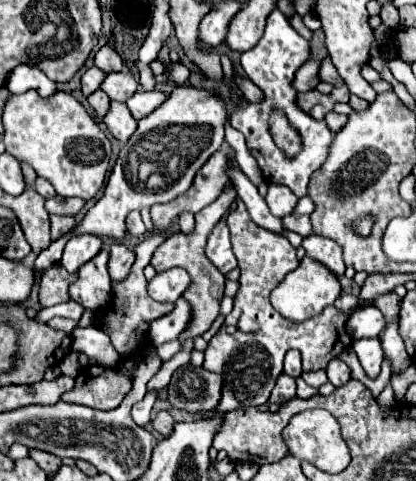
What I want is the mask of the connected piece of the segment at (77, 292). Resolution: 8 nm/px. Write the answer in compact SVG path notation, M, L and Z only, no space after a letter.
M102 249L102 253L94 257L94 261L88 261L78 271L78 281L72 285L70 295L86 309L98 311L110 301L112 281L108 279L106 263L108 263L108 251Z

